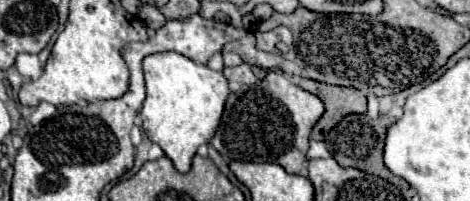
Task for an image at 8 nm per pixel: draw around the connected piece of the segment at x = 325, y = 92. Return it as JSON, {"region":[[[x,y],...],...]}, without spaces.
{"region":[[[300,78],[298,86],[302,86],[306,92],[316,94],[324,106],[326,112],[318,120],[318,124],[312,130],[312,140],[324,140],[326,134],[348,114],[364,114],[366,112],[366,96],[356,88],[340,88],[330,84],[318,84],[316,80]]]}

